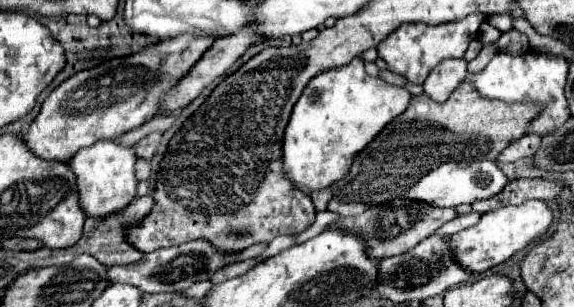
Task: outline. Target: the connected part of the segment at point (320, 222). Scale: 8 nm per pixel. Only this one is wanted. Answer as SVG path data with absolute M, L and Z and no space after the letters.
M328 210L317 212L315 222L297 236L295 244L303 244L303 242L307 242L307 240L319 235L326 227L338 218L339 215L337 213L329 212Z

